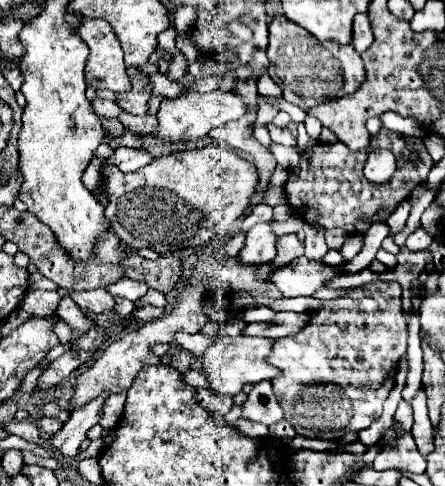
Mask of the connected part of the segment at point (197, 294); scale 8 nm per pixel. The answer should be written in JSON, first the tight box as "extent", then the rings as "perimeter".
{"extent":[71,249,281,409],"perimeter":[[[213,249],[211,253],[205,253],[203,257],[199,257],[199,261],[195,263],[191,277],[187,279],[187,287],[183,291],[177,293],[177,299],[171,307],[169,313],[163,313],[159,319],[145,323],[143,327],[139,327],[137,331],[131,331],[123,337],[113,339],[107,349],[103,351],[103,355],[99,359],[95,359],[95,363],[83,371],[77,379],[77,389],[73,393],[71,399],[71,409],[75,409],[77,405],[83,405],[87,401],[91,401],[93,397],[97,397],[97,393],[101,393],[103,389],[109,389],[111,393],[119,393],[119,391],[127,391],[129,385],[133,383],[133,377],[145,366],[159,365],[161,360],[151,352],[151,347],[157,343],[173,343],[175,335],[179,331],[185,333],[199,333],[203,329],[203,325],[209,321],[209,315],[205,313],[205,295],[219,289],[219,287],[229,287],[235,291],[233,295],[233,307],[235,309],[249,309],[249,307],[259,307],[259,305],[269,305],[275,299],[281,299],[281,293],[277,291],[277,287],[273,285],[273,281],[263,279],[261,273],[261,263],[253,263],[247,265],[239,259],[239,255],[229,257],[225,261],[217,261],[213,255],[219,249]]]}

